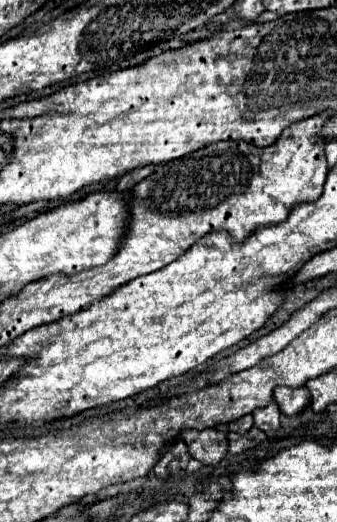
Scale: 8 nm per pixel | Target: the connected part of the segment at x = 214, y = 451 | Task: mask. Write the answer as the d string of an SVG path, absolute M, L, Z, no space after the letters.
M215 428L207 430L183 430L181 440L187 444L191 458L201 464L219 464L227 454L227 434Z

